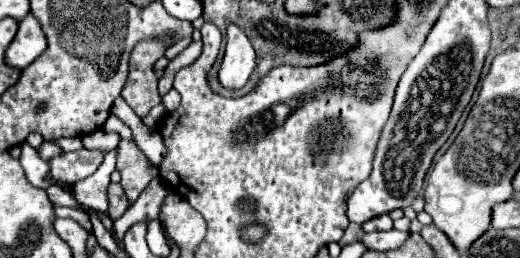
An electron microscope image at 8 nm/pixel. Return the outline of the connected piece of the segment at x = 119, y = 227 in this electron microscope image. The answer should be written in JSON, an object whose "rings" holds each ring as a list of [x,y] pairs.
{"rings":[[[160,178],[152,180],[146,190],[138,196],[138,200],[128,208],[128,212],[118,218],[114,222],[114,230],[116,230],[116,238],[124,238],[124,232],[136,224],[136,222],[148,222],[148,220],[156,220],[158,218],[158,208],[162,206],[162,200],[166,198],[168,192],[168,184],[162,182]]]}

